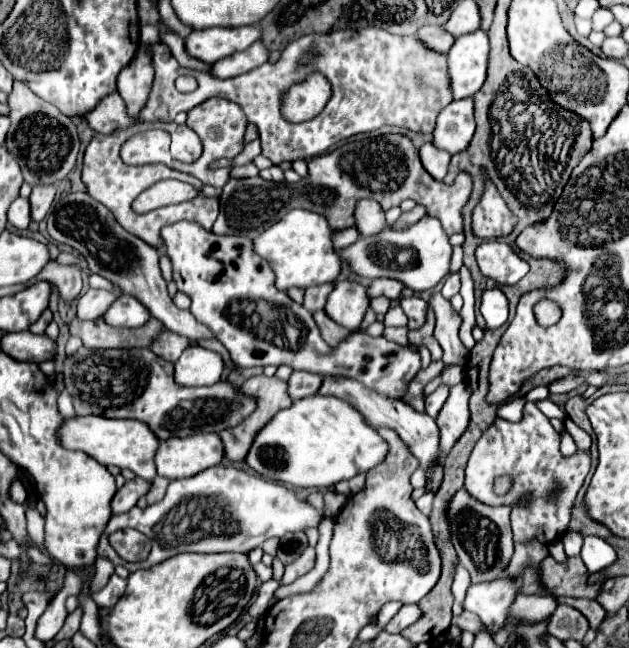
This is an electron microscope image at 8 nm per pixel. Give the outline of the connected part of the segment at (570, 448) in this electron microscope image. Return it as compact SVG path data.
M566 429L560 434L561 443L560 450L563 456L570 456L577 451L576 444Z

